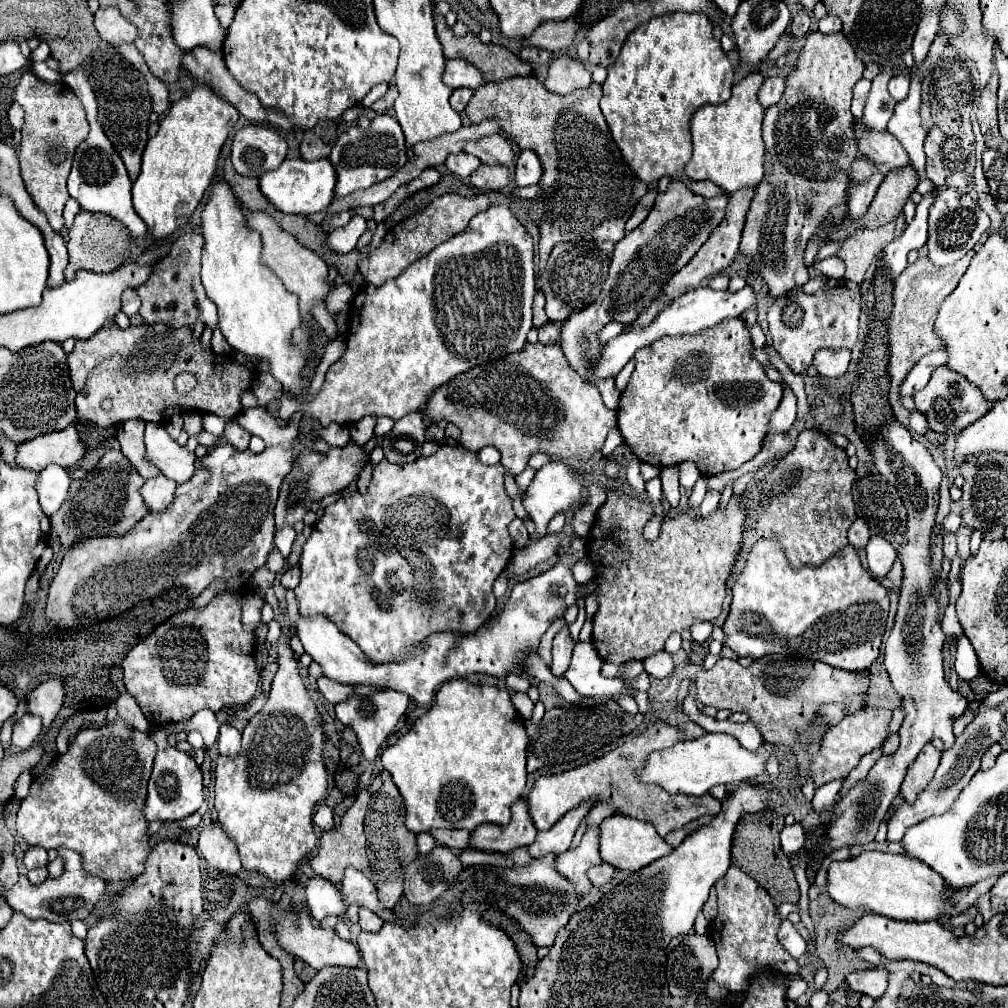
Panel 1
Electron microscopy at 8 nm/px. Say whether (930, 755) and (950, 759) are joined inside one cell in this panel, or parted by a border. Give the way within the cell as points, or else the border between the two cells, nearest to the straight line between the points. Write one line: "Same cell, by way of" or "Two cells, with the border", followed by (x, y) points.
Two cells, with the border (920, 794), (927, 787), (927, 784), (930, 784), (931, 778), (933, 778), (933, 776), (935, 775), (935, 770), (937, 770), (940, 764), (942, 752)

